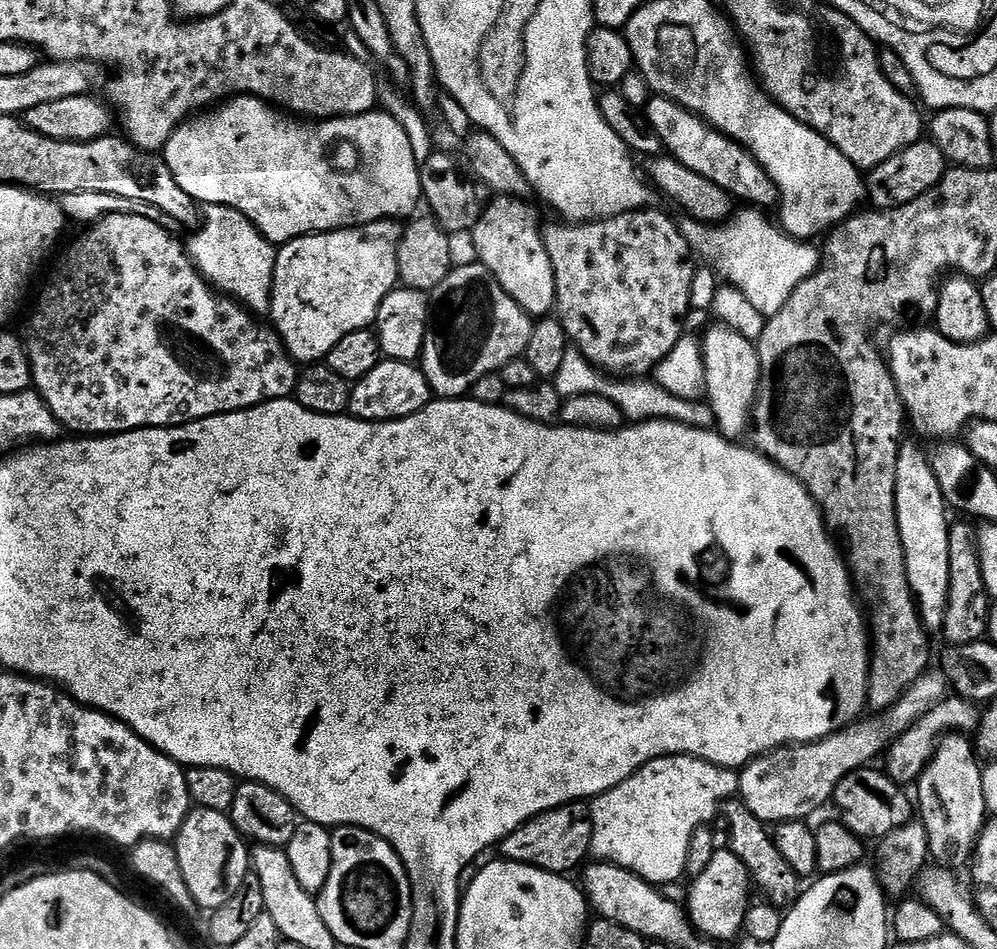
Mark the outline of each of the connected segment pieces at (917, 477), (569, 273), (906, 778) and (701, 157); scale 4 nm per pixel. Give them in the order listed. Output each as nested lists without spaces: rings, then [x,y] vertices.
[[[901,443],[898,454],[898,470],[896,471],[896,517],[898,530],[902,538],[902,550],[906,558],[906,578],[910,582],[910,590],[916,598],[920,611],[920,621],[929,633],[941,631],[946,622],[946,606],[950,590],[950,509],[942,498],[942,490],[938,486],[938,478],[934,478],[932,462],[927,451],[923,452],[916,444]]]
[[[649,206],[639,212],[623,212],[617,216],[611,216],[605,220],[593,220],[591,222],[559,222],[543,229],[542,235],[546,254],[550,254],[550,262],[554,270],[554,282],[556,283],[555,315],[562,322],[569,341],[574,345],[575,351],[588,359],[595,368],[599,368],[605,374],[611,374],[616,378],[644,378],[655,373],[656,367],[678,346],[680,337],[685,335],[684,319],[690,316],[690,282],[694,279],[697,265],[692,264],[694,253],[688,244],[688,239],[680,232],[680,225],[674,219],[671,220],[664,212],[655,212],[655,207]]]
[[[949,694],[943,700],[939,700],[934,707],[926,714],[922,714],[922,718],[918,718],[914,722],[914,726],[910,726],[910,730],[906,730],[901,736],[895,737],[887,745],[886,755],[883,757],[883,771],[895,784],[901,786],[915,785],[920,779],[922,770],[926,770],[926,766],[930,762],[930,758],[936,753],[936,743],[948,735],[950,732],[963,732],[972,734],[979,729],[981,709],[973,701],[964,700],[955,694]]]
[[[653,95],[647,106],[648,121],[654,126],[654,134],[664,144],[664,152],[674,157],[682,166],[710,178],[714,186],[722,186],[729,196],[740,202],[747,202],[760,210],[768,210],[778,200],[776,184],[766,174],[766,170],[736,140],[731,140],[717,128],[707,124],[701,116],[686,110],[678,102],[665,96]]]

